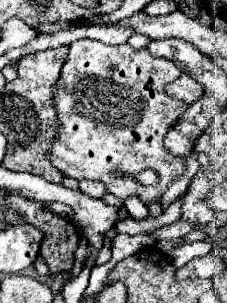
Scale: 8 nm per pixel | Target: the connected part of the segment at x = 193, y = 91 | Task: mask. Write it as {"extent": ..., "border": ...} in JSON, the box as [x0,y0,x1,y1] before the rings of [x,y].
{"extent":[167,73,205,105],"border":[[[183,73],[167,87],[167,95],[189,105],[189,103],[195,103],[197,99],[201,99],[205,95],[205,87],[201,83],[197,83],[191,75]]]}

